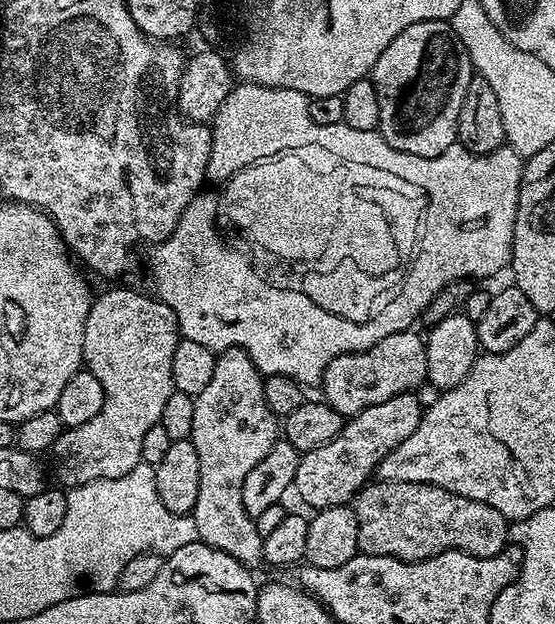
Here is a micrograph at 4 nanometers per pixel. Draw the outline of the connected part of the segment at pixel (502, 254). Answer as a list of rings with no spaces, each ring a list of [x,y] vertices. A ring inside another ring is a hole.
[[[245,82],[235,83],[234,89],[228,94],[228,98],[224,98],[224,106],[220,106],[220,110],[214,116],[212,121],[212,131],[210,137],[212,138],[212,150],[210,151],[210,157],[208,158],[208,170],[206,171],[206,183],[204,187],[199,191],[197,196],[192,197],[189,206],[184,210],[184,214],[178,220],[178,225],[172,230],[172,234],[163,240],[162,243],[153,245],[152,251],[154,252],[150,256],[150,280],[154,283],[153,295],[157,299],[163,300],[171,310],[176,314],[178,319],[178,330],[179,333],[185,339],[191,340],[192,342],[200,342],[200,346],[208,346],[215,354],[224,352],[228,348],[242,348],[248,354],[248,358],[252,358],[252,362],[258,367],[259,372],[262,373],[263,377],[267,376],[287,376],[296,381],[297,384],[303,386],[309,386],[309,384],[317,385],[321,381],[324,370],[328,366],[328,362],[332,358],[336,358],[340,354],[348,354],[349,352],[363,352],[365,348],[370,348],[376,342],[380,342],[384,338],[388,338],[388,334],[396,334],[397,332],[405,332],[411,327],[410,324],[413,320],[417,321],[421,317],[422,311],[428,306],[428,302],[432,302],[432,298],[440,290],[444,290],[446,286],[452,283],[454,280],[468,280],[471,279],[475,282],[481,282],[485,276],[494,276],[497,274],[501,268],[505,269],[510,263],[510,251],[512,250],[512,238],[514,237],[514,223],[516,222],[516,210],[518,209],[518,195],[520,194],[520,182],[522,181],[522,165],[524,163],[523,157],[516,155],[514,149],[509,146],[503,146],[498,148],[494,152],[490,152],[487,156],[477,156],[475,152],[469,152],[467,148],[462,147],[461,144],[455,142],[448,150],[444,150],[444,154],[440,154],[436,158],[429,160],[428,158],[420,158],[416,154],[404,154],[400,150],[396,150],[392,146],[388,146],[386,139],[382,137],[382,133],[375,130],[369,132],[368,130],[352,130],[352,126],[347,124],[337,124],[336,126],[316,126],[316,122],[312,122],[312,118],[308,118],[308,106],[310,105],[309,99],[300,90],[288,90],[287,88],[273,88],[272,86],[264,86],[263,84],[248,84]],[[386,220],[390,220],[390,234],[396,234],[400,240],[408,240],[410,248],[414,250],[414,254],[418,256],[418,262],[410,274],[410,280],[404,280],[402,286],[396,286],[390,294],[392,302],[390,302],[390,308],[388,308],[388,314],[382,314],[380,316],[380,322],[378,324],[364,324],[364,330],[358,330],[358,326],[354,324],[354,328],[350,328],[348,324],[348,318],[344,318],[342,314],[336,314],[332,310],[328,310],[326,306],[322,306],[320,302],[316,302],[318,296],[332,296],[332,280],[340,284],[340,292],[350,292],[344,290],[344,286],[356,286],[366,282],[366,276],[362,278],[360,270],[362,268],[356,268],[358,264],[364,266],[366,272],[372,272],[372,270],[382,270],[380,268],[380,262],[382,266],[386,266],[386,240],[382,240],[382,232],[372,232],[372,230],[378,230],[378,228],[386,228]]]

